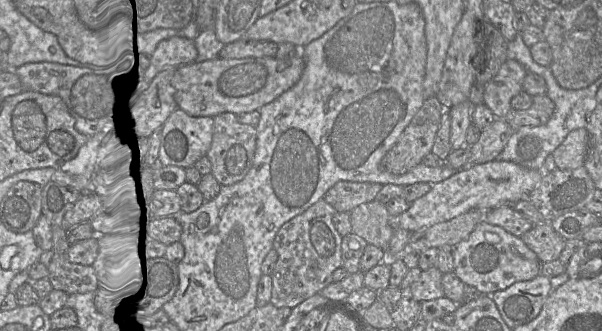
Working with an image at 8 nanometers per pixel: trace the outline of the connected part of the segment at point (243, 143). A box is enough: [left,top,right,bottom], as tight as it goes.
[206,113,256,186]

